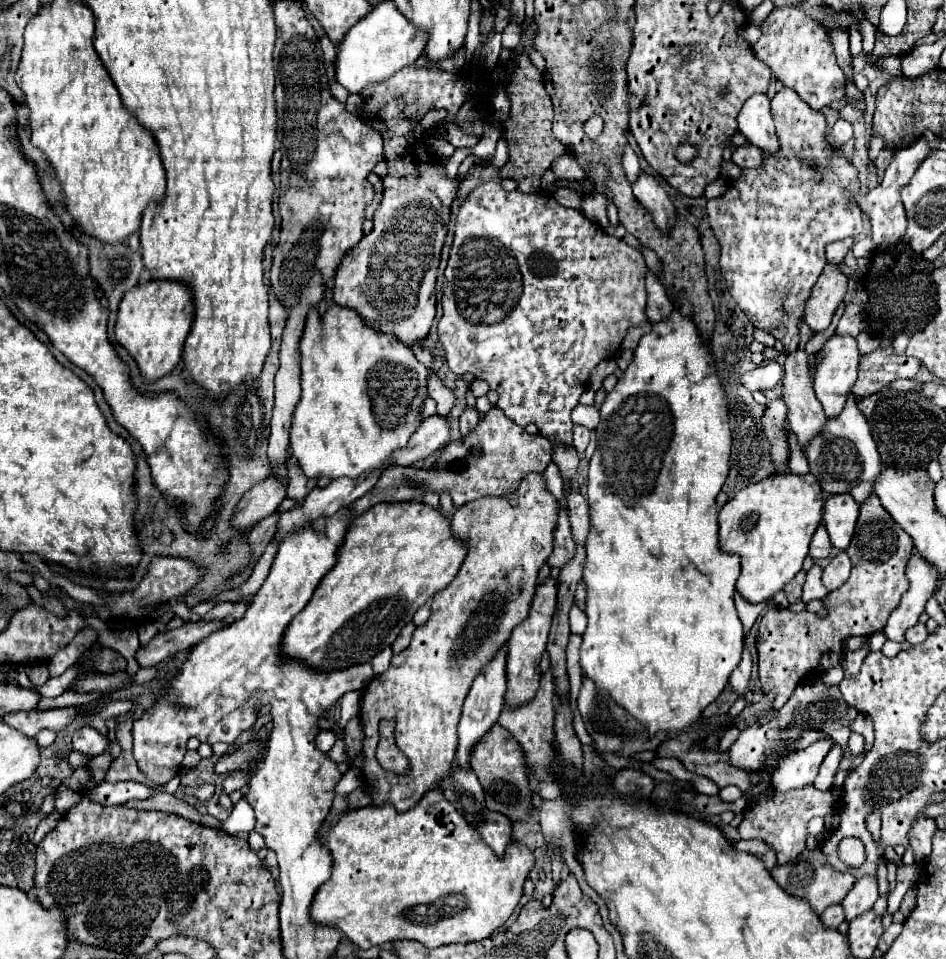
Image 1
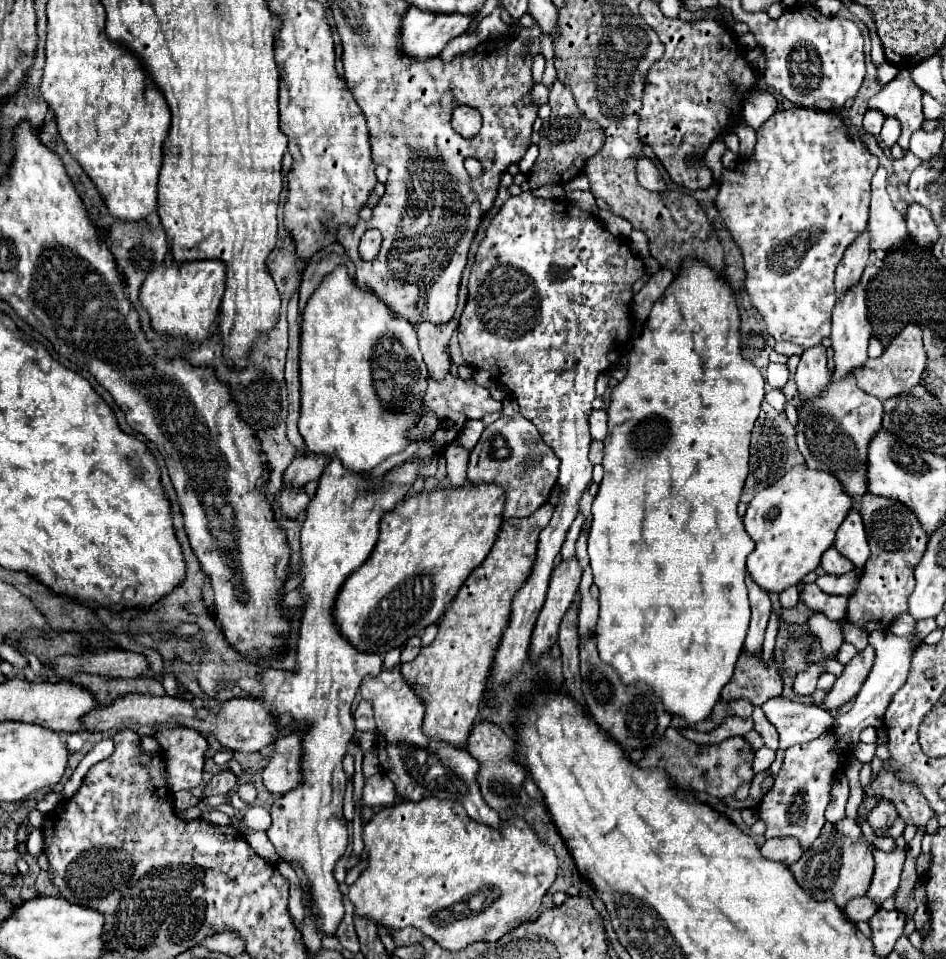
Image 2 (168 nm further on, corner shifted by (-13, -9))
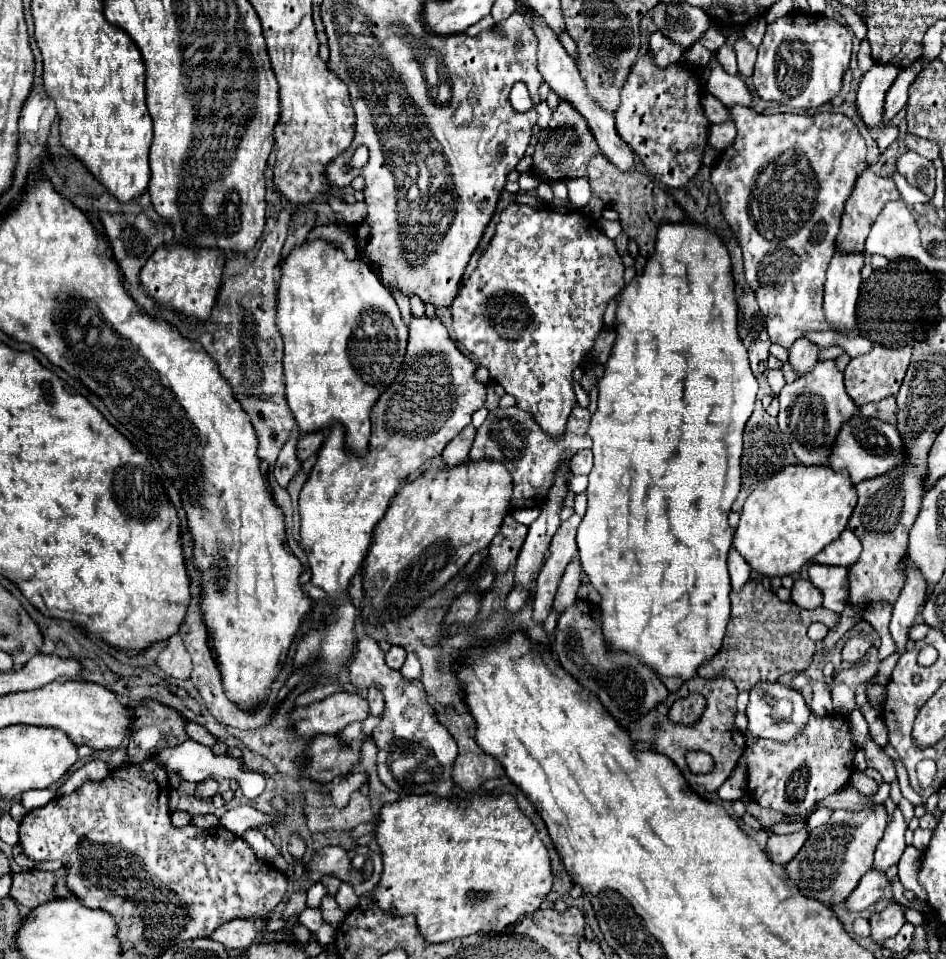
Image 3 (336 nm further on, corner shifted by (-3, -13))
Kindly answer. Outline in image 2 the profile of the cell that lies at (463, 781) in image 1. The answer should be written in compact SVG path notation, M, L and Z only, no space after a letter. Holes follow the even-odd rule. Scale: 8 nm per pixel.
M401 664L393 668L381 668L379 676L363 678L361 682L361 694L367 702L375 708L375 720L377 720L377 744L375 750L379 754L379 764L387 778L395 784L395 792L403 796L405 800L423 800L427 796L435 798L449 798L457 800L465 806L467 814L475 822L483 822L489 826L499 826L501 818L499 814L487 806L487 802L481 798L475 774L479 770L479 762L461 746L453 746L449 742L441 742L437 738L425 738L421 732L423 716L425 716L425 702L417 698L413 688L405 682L401 674ZM425 750L427 762L417 764L413 752Z

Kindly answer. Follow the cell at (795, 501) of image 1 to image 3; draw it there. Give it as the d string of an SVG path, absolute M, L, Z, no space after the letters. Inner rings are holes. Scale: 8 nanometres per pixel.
M787 466L769 482L757 486L753 494L745 500L741 510L741 520L735 530L733 546L745 558L745 562L755 570L761 578L783 578L797 574L803 564L811 562L815 554L819 554L827 544L831 544L845 528L847 520L857 504L855 488L851 486L847 472L837 472L825 466Z

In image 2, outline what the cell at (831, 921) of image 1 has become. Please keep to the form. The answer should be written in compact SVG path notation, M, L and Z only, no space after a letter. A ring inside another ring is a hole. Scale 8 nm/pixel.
M861 896L861 898L853 898L847 902L845 906L845 914L851 922L861 922L861 920L869 920L875 912L879 910L879 906L869 898L869 896Z

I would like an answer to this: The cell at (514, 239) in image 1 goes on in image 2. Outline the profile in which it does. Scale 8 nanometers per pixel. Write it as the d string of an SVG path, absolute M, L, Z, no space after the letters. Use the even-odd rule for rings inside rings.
M521 192L519 196L511 196L491 220L469 276L467 304L457 330L463 358L473 368L489 368L493 378L499 374L503 388L517 398L521 414L537 426L543 442L551 446L561 460L557 480L561 494L555 504L553 518L539 534L539 550L531 578L525 580L513 598L509 626L501 636L501 646L497 648L493 662L491 674L495 688L511 682L513 676L521 672L531 632L545 602L553 560L565 542L571 522L579 514L579 500L591 482L593 464L587 458L591 444L587 420L591 414L591 402L595 400L595 380L609 368L609 354L615 350L615 344L619 342L621 350L621 346L629 342L629 306L633 300L631 286L645 272L641 258L625 242L625 238L613 236L595 214L581 210L569 200L545 200L535 198L531 192Z

